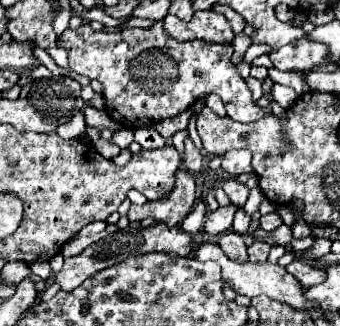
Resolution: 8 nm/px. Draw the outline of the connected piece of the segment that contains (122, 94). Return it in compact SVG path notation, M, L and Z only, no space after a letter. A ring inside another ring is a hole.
M155 22L151 28L125 28L121 32L95 32L87 24L83 24L77 30L65 30L59 38L59 46L63 46L69 54L69 66L77 74L83 74L87 78L95 78L103 84L103 94L105 94L105 110L107 114L123 124L123 126L151 126L159 120L173 118L193 106L197 98L203 94L217 94L227 106L227 114L233 120L239 122L251 122L257 118L265 118L265 114L271 114L271 108L257 106L251 98L251 90L245 84L245 80L237 74L235 66L231 64L231 54L233 46L231 44L211 44L203 40L189 40L189 42L179 42L171 36L165 34L163 22ZM247 94L247 104L239 104Z

